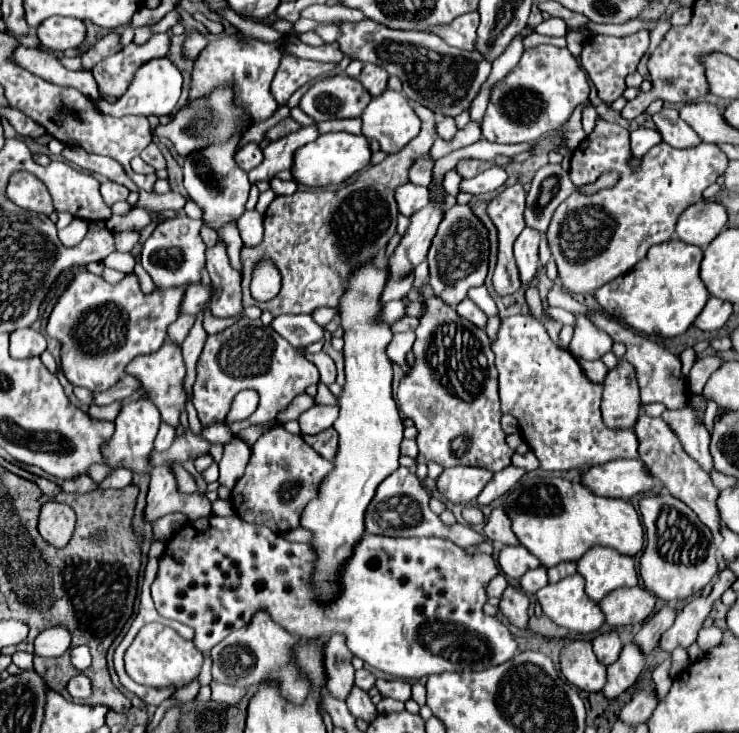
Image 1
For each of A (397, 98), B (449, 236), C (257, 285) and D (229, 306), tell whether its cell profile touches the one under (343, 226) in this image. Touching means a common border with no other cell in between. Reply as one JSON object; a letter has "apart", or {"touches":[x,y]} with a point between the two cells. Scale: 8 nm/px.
{"A":{"touches":[418,132]},"B":"apart","C":{"touches":[251,277]},"D":{"touches":[241,290]}}

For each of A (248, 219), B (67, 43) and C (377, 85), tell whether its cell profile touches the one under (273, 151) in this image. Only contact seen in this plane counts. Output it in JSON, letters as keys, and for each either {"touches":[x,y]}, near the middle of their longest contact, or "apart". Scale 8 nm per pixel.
{"A":"apart","B":"apart","C":"apart"}

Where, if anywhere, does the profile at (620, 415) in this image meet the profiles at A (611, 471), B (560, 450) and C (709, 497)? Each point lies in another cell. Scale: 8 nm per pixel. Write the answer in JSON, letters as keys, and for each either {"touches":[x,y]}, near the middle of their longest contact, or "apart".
{"A":"apart","B":{"touches":[601,414]},"C":{"touches":[636,420]}}

